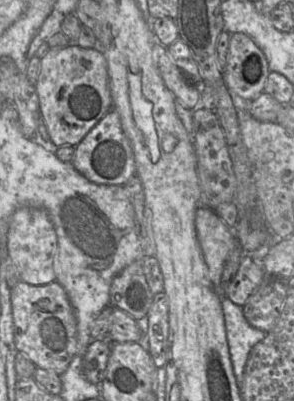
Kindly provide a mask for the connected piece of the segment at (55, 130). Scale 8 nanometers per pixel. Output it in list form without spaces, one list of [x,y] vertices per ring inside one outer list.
[[[76,43],[48,48],[40,58],[39,74],[34,87],[41,117],[50,141],[56,147],[76,147],[112,109],[107,62],[96,48],[82,48]]]

